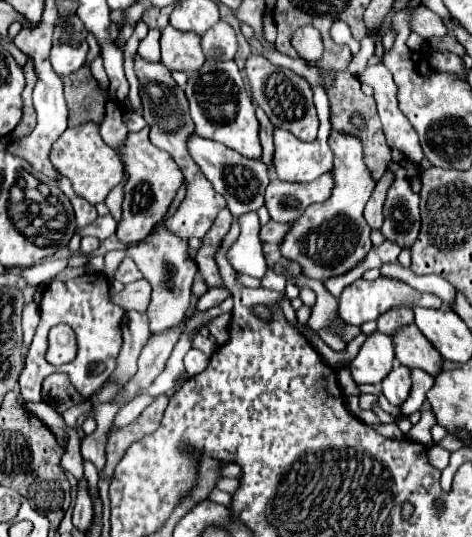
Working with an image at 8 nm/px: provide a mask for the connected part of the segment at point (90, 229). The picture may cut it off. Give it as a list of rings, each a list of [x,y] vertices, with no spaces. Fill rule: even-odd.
[[[107,215],[107,217],[99,217],[93,225],[87,225],[87,227],[83,227],[83,229],[77,229],[77,233],[81,235],[81,237],[85,237],[85,235],[93,235],[93,237],[97,237],[97,239],[107,239],[107,237],[111,237],[113,233],[115,233],[115,229],[117,229],[117,221],[111,217],[111,215]]]

